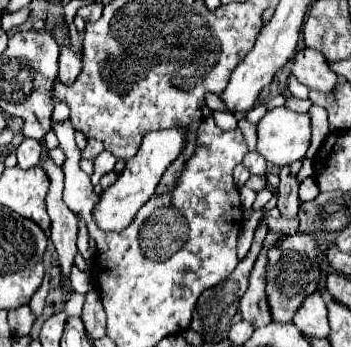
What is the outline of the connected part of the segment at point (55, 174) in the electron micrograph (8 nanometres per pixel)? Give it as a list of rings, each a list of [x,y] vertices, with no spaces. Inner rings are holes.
[[[50,155],[40,157],[40,167],[46,171],[50,179],[50,189],[46,195],[46,211],[50,215],[50,241],[54,243],[54,249],[58,253],[58,261],[62,267],[62,281],[70,277],[70,267],[74,263],[76,255],[76,235],[78,235],[78,217],[64,205],[62,201],[62,187],[64,187],[64,175],[62,167],[58,167]]]

